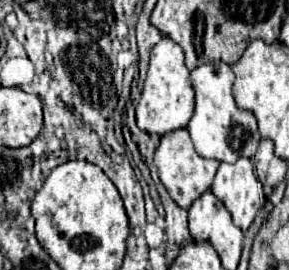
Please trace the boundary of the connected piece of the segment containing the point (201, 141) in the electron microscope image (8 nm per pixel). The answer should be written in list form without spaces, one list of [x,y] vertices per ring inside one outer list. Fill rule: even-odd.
[[[215,62],[199,66],[191,72],[191,82],[195,90],[195,114],[187,124],[189,136],[193,140],[195,152],[201,158],[213,158],[219,162],[233,164],[235,160],[247,156],[253,158],[259,146],[259,132],[257,132],[257,120],[251,112],[243,112],[237,108],[233,100],[233,82],[235,74],[229,64]]]

